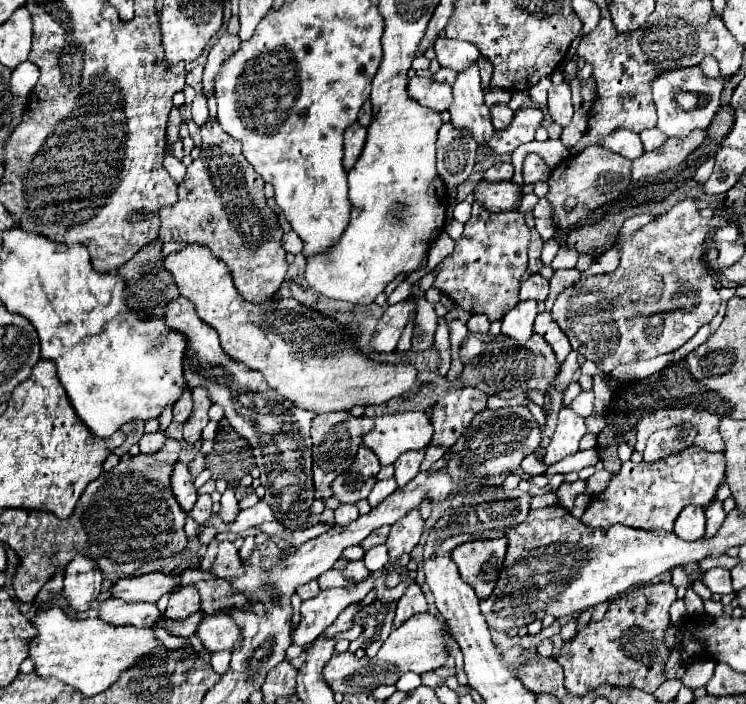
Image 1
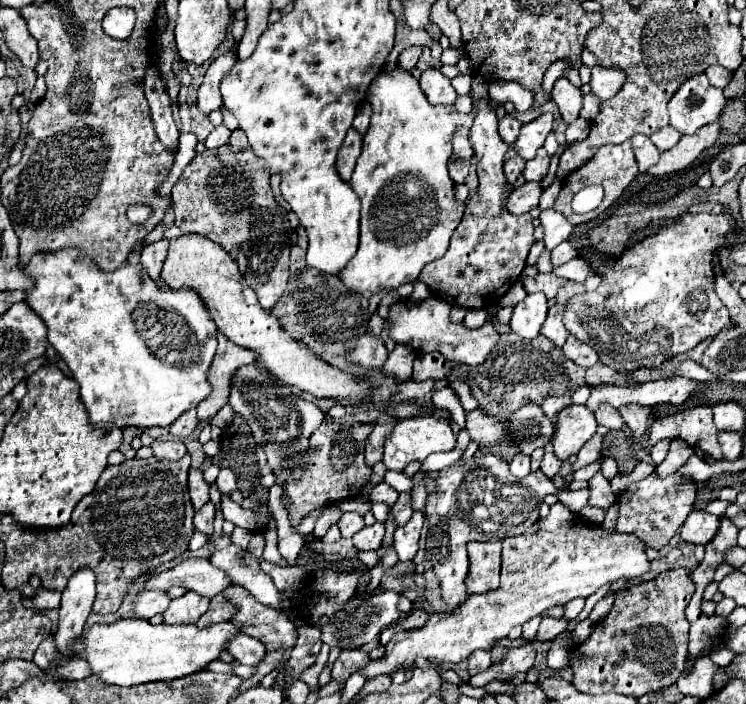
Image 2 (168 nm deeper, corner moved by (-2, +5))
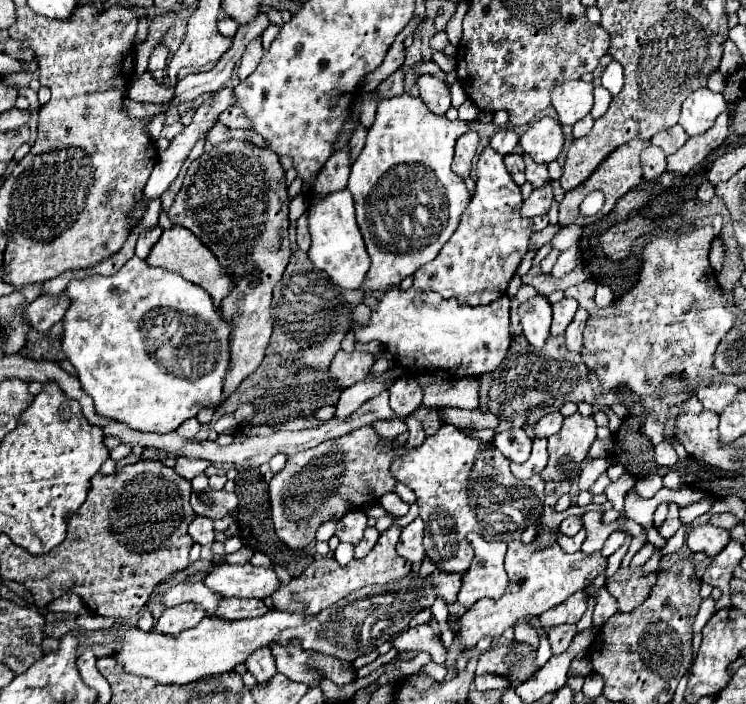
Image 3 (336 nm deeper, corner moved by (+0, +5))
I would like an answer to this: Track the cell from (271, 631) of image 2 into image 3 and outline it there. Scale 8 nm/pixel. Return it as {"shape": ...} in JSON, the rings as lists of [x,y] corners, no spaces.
{"shape":[[[290,640],[288,644],[280,644],[274,642],[270,646],[274,658],[276,658],[276,668],[286,674],[290,680],[294,682],[306,682],[308,686],[316,686],[322,680],[322,674],[308,668],[308,658],[310,654],[302,650],[302,646],[294,640]]]}

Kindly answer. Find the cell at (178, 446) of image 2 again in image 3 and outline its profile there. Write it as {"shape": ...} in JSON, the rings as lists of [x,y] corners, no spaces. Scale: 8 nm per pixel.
{"shape":[[[178,456],[174,470],[176,470],[180,476],[186,476],[186,478],[192,480],[194,474],[204,472],[208,466],[210,466],[210,462],[206,462],[206,460],[192,460],[192,458],[186,458],[186,456]]]}

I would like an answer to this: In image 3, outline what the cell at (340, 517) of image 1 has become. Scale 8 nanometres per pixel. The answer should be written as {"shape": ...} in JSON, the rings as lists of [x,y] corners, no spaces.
{"shape":[[[358,508],[358,510],[350,510],[346,516],[338,520],[336,536],[340,538],[340,542],[356,544],[358,540],[362,540],[364,530],[366,530],[366,514]]]}

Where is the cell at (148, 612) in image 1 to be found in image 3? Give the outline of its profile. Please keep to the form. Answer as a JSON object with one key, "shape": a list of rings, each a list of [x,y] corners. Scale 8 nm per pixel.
{"shape":[[[196,582],[196,584],[176,584],[176,586],[170,586],[164,594],[162,594],[162,606],[164,608],[172,608],[172,606],[178,606],[182,602],[198,602],[198,604],[204,604],[208,616],[214,614],[214,608],[218,606],[220,602],[220,594],[214,594],[212,590],[206,590],[206,586],[202,582]]]}

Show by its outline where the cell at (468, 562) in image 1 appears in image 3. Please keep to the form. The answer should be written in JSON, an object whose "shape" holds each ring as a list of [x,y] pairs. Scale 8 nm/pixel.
{"shape":[[[468,534],[468,542],[474,548],[474,560],[470,570],[462,578],[458,602],[470,608],[480,598],[498,600],[506,592],[504,554],[506,542],[486,542],[480,534]]]}

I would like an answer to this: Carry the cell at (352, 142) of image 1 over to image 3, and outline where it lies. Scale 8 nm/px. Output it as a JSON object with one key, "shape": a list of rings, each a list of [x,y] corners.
{"shape":[[[344,146],[336,150],[324,168],[320,170],[316,182],[314,182],[314,192],[316,194],[330,194],[336,190],[346,190],[348,184],[348,174],[350,174],[350,146]]]}

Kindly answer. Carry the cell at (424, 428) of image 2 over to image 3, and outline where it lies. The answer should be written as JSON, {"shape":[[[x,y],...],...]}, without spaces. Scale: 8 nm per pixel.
{"shape":[[[442,424],[432,436],[426,436],[422,446],[404,450],[402,456],[394,458],[390,472],[414,490],[420,518],[426,524],[426,556],[440,560],[436,568],[442,572],[464,574],[470,568],[474,550],[466,544],[468,532],[478,532],[486,540],[512,542],[520,540],[522,530],[542,514],[542,476],[534,474],[528,480],[516,480],[508,460],[496,446],[468,438],[452,424]]]}

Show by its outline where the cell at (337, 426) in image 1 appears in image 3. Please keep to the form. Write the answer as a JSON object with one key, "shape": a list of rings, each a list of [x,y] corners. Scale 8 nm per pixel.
{"shape":[[[372,426],[290,456],[286,466],[270,480],[270,510],[280,540],[294,550],[306,548],[326,518],[342,518],[354,508],[376,504],[382,494],[394,490],[396,478],[390,474],[394,456],[398,452],[392,442],[378,442]]]}

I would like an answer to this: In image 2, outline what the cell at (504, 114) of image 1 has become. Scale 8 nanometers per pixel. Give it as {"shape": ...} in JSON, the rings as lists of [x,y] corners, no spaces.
{"shape":[[[506,114],[502,120],[500,120],[500,124],[498,124],[498,134],[500,134],[500,138],[506,142],[506,144],[512,144],[512,142],[516,142],[516,138],[518,138],[518,132],[520,132],[520,122],[518,120],[514,120],[510,114]]]}

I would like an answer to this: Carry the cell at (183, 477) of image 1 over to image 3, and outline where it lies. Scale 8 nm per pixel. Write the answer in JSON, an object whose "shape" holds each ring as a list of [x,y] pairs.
{"shape":[[[202,472],[192,480],[192,508],[200,516],[208,516],[212,520],[222,518],[230,510],[238,508],[236,494],[228,494],[226,490],[214,492],[208,486],[208,476]]]}

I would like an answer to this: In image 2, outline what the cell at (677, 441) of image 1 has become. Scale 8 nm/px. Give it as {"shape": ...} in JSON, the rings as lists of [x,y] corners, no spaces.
{"shape":[[[662,440],[662,442],[658,442],[658,444],[652,446],[650,456],[652,456],[654,464],[660,464],[660,462],[666,458],[666,454],[668,454],[668,444],[670,444],[670,440]]]}

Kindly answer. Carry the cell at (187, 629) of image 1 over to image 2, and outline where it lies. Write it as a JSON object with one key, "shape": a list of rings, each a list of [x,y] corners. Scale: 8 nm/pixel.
{"shape":[[[218,594],[212,598],[208,612],[198,620],[200,628],[206,628],[210,624],[218,624],[218,622],[226,622],[236,614],[236,606],[232,602],[228,602],[228,598],[224,598],[224,594]]]}

